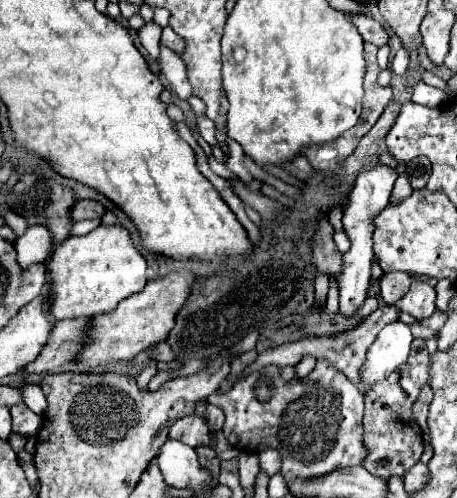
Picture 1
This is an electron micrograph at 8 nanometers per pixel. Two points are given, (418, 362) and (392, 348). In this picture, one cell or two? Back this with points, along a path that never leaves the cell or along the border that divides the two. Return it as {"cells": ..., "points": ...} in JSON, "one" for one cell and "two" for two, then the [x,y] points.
{"cells":"two","points":[[371,387],[377,384],[377,381],[384,381],[385,377],[395,372],[396,368],[399,368],[408,360],[412,342],[415,340]]}

